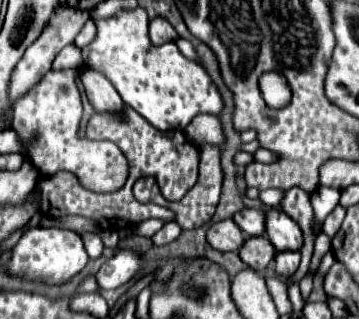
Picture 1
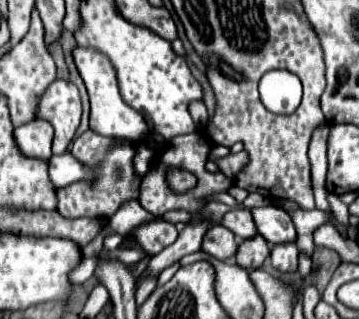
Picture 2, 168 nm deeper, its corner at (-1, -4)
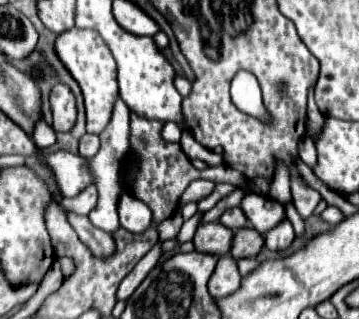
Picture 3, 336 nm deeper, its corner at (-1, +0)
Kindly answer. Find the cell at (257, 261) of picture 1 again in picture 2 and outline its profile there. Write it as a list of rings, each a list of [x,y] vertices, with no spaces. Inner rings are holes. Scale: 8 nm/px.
[[[258,234],[250,240],[244,240],[240,246],[238,246],[238,252],[236,252],[236,262],[238,266],[246,268],[246,270],[256,270],[264,264],[264,260],[270,256],[270,246],[268,242]]]

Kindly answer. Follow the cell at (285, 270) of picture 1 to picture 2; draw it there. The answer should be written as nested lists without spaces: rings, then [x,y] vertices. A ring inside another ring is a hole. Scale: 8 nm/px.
[[[294,242],[272,246],[270,250],[272,266],[280,272],[296,272],[298,270],[298,248]]]

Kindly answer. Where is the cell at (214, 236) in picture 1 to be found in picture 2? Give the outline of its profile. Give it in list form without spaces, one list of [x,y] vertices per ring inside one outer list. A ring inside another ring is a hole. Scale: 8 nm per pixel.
[[[216,224],[206,232],[204,242],[202,242],[202,250],[218,260],[228,260],[236,254],[238,242],[236,242],[236,236],[228,228]]]

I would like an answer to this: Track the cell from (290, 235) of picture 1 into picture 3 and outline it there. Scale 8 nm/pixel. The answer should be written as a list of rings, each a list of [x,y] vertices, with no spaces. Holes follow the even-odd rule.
[[[246,192],[240,208],[244,210],[252,228],[258,230],[260,234],[266,234],[286,218],[284,206],[280,202],[256,192]]]

